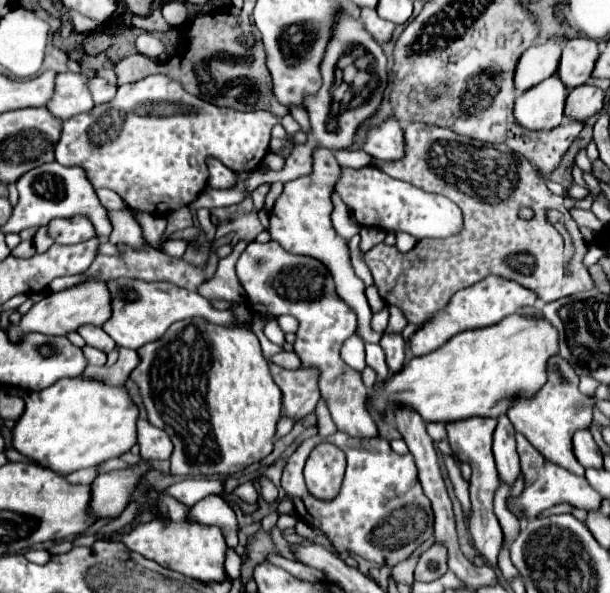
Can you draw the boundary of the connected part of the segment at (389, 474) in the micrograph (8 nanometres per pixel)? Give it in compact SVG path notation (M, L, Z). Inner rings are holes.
M339 431L325 439L321 435L309 437L287 459L281 485L293 499L295 515L323 531L337 553L351 551L367 561L393 567L407 559L423 541L433 537L433 509L421 489L421 483L417 481L417 467L413 465L413 457L409 457L409 453L397 455L389 447L387 439L355 439ZM319 441L333 443L347 455L345 479L333 501L311 501L311 493L303 481L305 461Z

